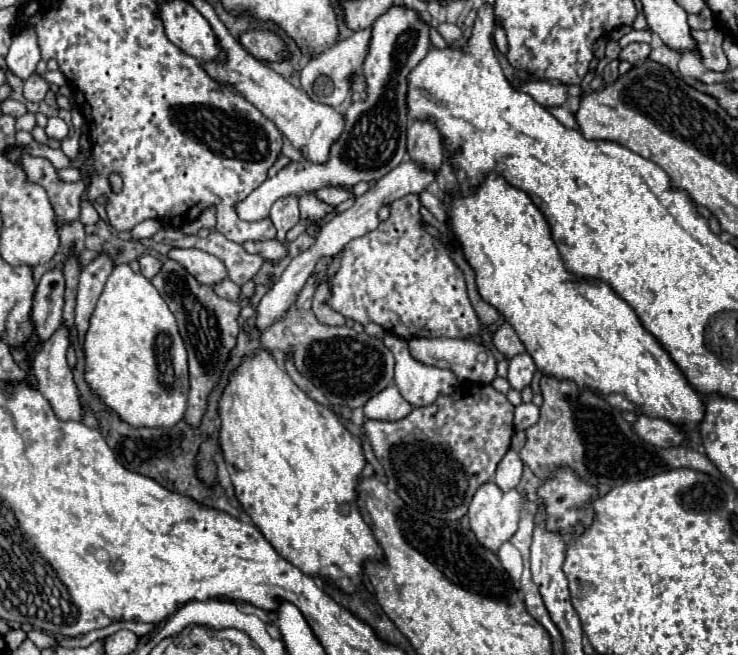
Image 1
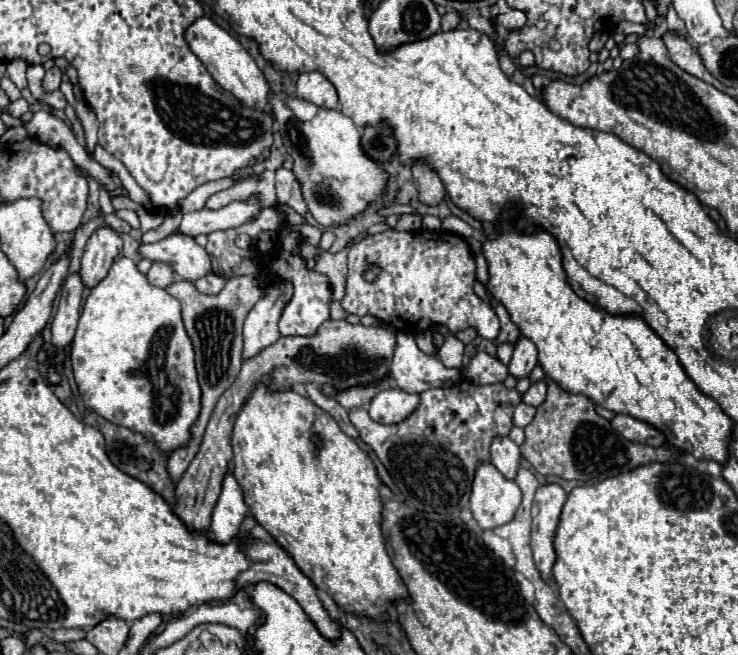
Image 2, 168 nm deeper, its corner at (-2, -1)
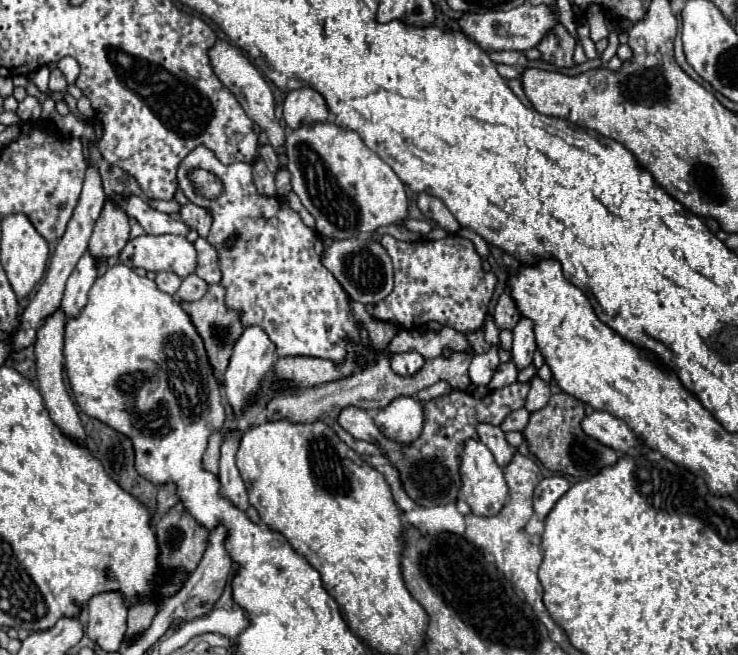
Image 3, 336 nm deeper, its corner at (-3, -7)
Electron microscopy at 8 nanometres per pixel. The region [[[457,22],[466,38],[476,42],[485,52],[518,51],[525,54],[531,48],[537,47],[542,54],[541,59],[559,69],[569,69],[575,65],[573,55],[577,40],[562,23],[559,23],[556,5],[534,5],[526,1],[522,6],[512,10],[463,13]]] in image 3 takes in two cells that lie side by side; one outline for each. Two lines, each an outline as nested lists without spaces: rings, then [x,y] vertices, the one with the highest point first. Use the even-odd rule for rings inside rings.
[[[529,1],[512,8],[512,10],[485,13],[463,13],[457,20],[461,32],[466,38],[476,42],[485,52],[518,51],[523,54],[537,47],[542,39],[558,25],[558,8],[556,5],[538,4]]]
[[[558,23],[538,44],[537,50],[542,54],[541,59],[547,63],[554,64],[559,69],[569,69],[575,65],[573,55],[576,41],[569,34],[569,30],[562,23]]]

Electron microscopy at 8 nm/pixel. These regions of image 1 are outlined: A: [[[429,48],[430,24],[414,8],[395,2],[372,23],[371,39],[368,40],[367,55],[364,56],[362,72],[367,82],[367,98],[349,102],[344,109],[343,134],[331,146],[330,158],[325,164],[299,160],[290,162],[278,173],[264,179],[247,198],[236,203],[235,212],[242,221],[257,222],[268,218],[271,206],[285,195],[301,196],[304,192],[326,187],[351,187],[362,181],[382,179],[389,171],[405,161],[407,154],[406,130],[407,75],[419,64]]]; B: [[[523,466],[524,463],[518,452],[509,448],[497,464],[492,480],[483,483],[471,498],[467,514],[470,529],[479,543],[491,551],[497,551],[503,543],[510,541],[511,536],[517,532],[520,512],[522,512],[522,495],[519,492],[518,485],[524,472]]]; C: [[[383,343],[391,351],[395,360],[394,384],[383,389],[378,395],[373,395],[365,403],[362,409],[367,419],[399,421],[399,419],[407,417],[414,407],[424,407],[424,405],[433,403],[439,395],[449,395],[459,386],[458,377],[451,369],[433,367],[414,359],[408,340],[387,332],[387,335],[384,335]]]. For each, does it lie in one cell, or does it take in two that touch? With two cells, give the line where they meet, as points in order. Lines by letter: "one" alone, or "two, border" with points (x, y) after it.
A: one
B: two, border (492, 479), (504, 490), (517, 489)
C: two, border (394, 383), (399, 393), (413, 407)

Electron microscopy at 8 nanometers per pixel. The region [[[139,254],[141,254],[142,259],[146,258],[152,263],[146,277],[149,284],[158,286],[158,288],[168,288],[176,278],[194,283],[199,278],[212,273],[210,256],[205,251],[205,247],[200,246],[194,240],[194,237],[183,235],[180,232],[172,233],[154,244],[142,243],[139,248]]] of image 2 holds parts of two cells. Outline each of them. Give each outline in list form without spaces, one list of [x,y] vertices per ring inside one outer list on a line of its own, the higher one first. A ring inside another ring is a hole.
[[[175,232],[154,244],[141,244],[139,254],[153,262],[169,264],[178,279],[196,282],[212,273],[209,253],[194,237]]]
[[[153,262],[146,277],[149,284],[163,289],[168,288],[168,286],[177,278],[173,268],[171,268],[169,264],[163,262]]]

